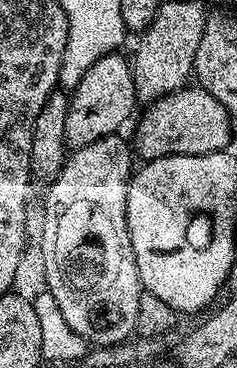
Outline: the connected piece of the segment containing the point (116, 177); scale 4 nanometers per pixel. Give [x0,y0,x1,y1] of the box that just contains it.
[40,134,142,346]

